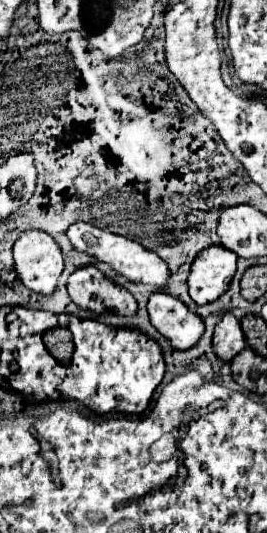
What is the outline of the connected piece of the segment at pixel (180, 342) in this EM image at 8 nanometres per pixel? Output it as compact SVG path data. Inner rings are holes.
M154 292L148 302L152 326L166 336L176 350L192 348L204 334L204 322L186 304L166 292Z

